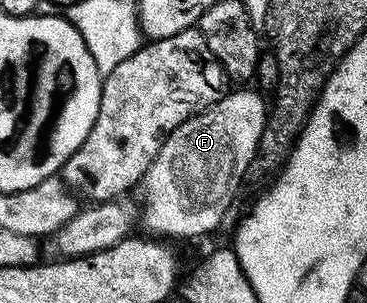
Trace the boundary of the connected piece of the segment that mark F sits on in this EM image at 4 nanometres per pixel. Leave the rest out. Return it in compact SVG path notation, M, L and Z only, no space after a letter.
M236 88L224 95L222 100L218 100L212 106L207 106L204 110L200 110L194 116L190 116L182 124L178 124L178 128L174 128L174 132L170 132L170 136L162 144L162 148L158 152L158 156L150 164L150 168L144 173L142 183L142 191L144 190L144 222L153 230L151 232L156 236L163 236L165 239L170 238L196 238L199 234L208 234L217 225L221 225L224 213L228 211L237 201L236 193L242 190L244 186L244 177L246 176L246 168L250 168L250 160L254 160L256 149L258 148L258 140L262 136L264 127L268 124L268 115L270 113L269 103L264 103L264 98L259 94L261 91L248 90L252 88Z

